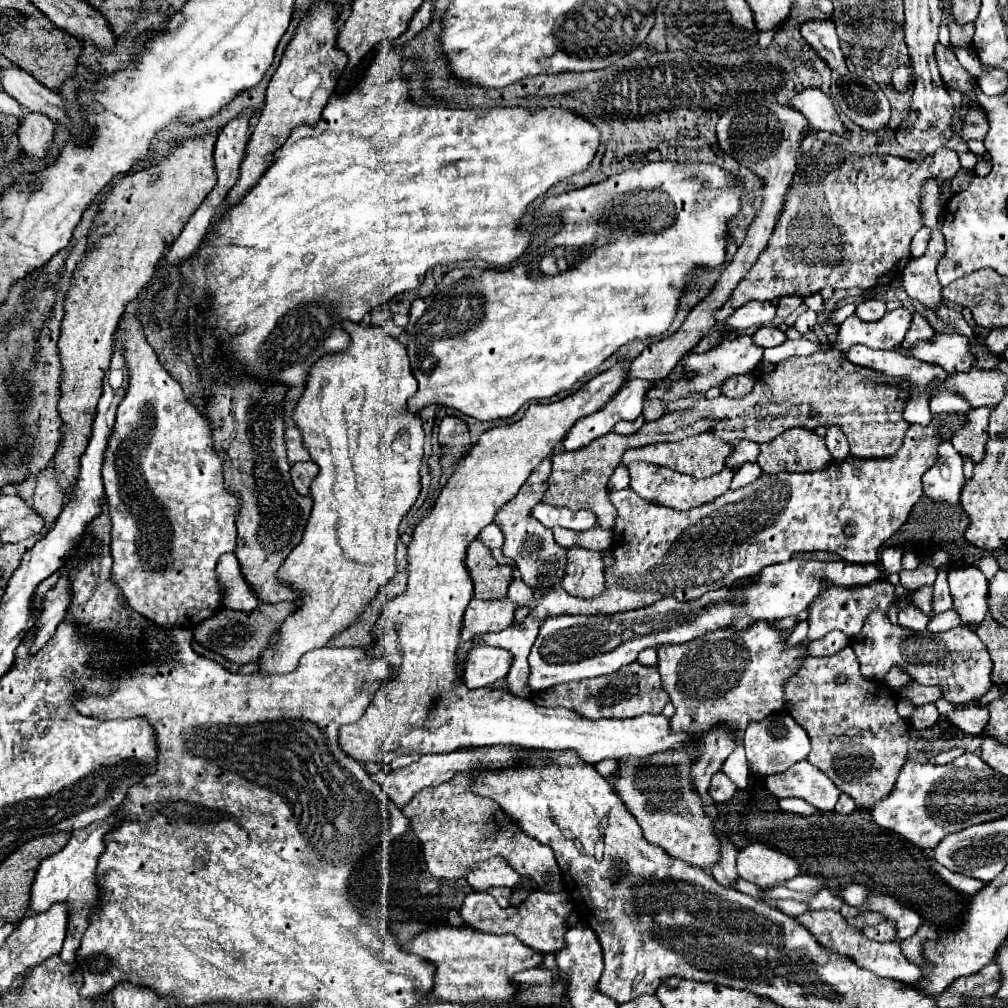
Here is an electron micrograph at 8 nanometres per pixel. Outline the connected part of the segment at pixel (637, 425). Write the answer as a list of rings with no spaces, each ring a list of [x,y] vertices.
[[[642,416],[638,420],[634,420],[634,422],[618,422],[618,426],[614,426],[614,432],[628,436],[628,434],[638,432],[642,428],[642,424],[644,424],[644,418]]]

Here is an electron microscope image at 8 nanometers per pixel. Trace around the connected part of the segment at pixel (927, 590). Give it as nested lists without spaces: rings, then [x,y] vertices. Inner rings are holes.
[[[922,586],[910,594],[904,594],[900,598],[900,604],[898,604],[898,610],[906,608],[906,606],[914,606],[914,608],[920,608],[926,616],[932,616],[932,586]]]

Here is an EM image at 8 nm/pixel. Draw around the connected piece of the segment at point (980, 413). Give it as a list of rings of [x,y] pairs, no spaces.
[[[982,406],[982,408],[972,408],[966,416],[968,426],[962,426],[962,430],[958,430],[958,434],[954,434],[954,448],[962,454],[962,456],[970,456],[976,462],[982,460],[984,456],[984,446],[986,446],[986,426],[988,426],[988,416],[990,416],[990,408]]]

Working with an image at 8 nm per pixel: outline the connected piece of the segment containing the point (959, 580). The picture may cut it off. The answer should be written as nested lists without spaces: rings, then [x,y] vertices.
[[[964,566],[960,570],[950,570],[950,594],[954,610],[960,614],[960,620],[966,628],[978,626],[988,612],[986,576],[974,568]]]

